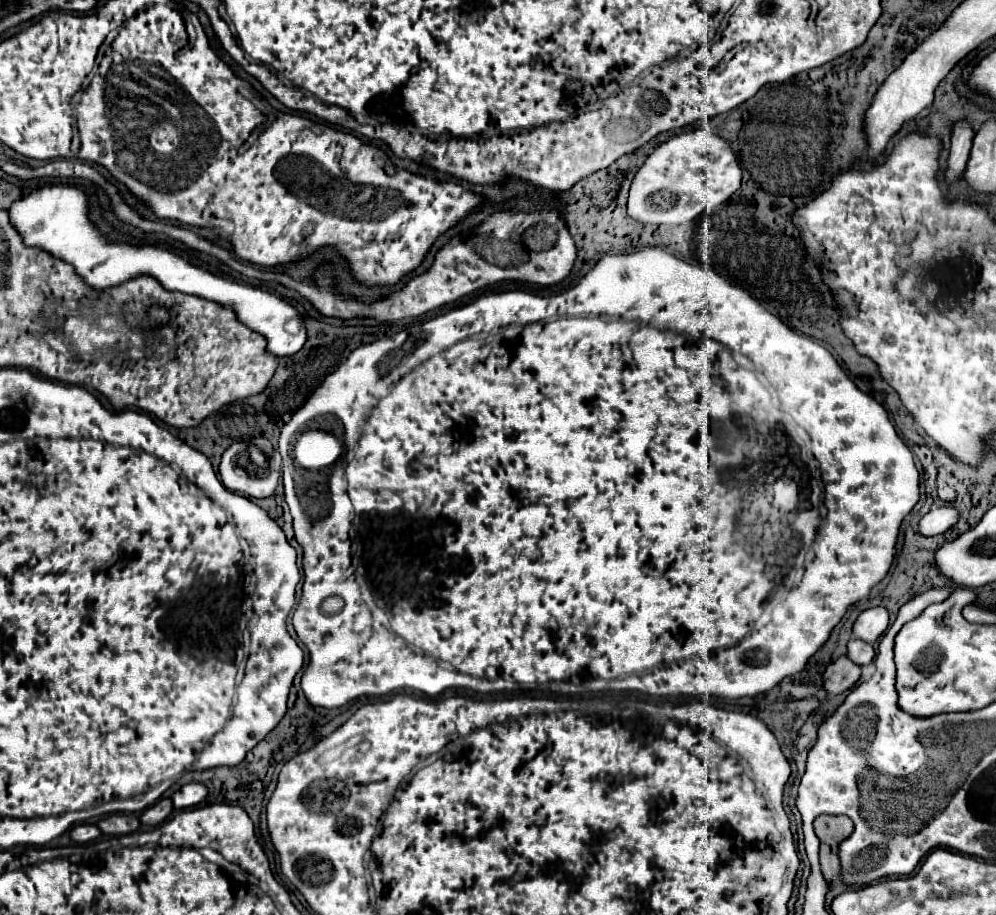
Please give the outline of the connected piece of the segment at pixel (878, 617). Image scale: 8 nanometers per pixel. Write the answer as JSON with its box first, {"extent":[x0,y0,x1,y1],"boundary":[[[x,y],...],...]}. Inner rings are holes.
{"extent":[853,606,889,644],"boundary":[[[877,606],[877,608],[869,608],[865,612],[859,614],[859,618],[855,620],[853,624],[853,636],[863,640],[863,642],[869,642],[869,644],[875,644],[877,638],[887,630],[889,626],[889,614],[885,608]]]}

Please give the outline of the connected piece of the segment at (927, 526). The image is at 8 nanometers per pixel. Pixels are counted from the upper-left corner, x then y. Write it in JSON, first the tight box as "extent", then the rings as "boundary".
{"extent":[917,508,959,536],"boundary":[[[939,508],[939,510],[931,510],[927,512],[919,524],[917,524],[917,532],[921,536],[937,536],[941,532],[945,532],[947,528],[951,528],[959,518],[959,512],[953,508]]]}

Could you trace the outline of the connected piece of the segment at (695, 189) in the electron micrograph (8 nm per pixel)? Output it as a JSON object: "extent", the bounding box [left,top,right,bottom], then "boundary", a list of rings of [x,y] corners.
{"extent":[629,126,741,224],"boundary":[[[707,126],[673,136],[645,160],[629,190],[629,216],[641,224],[691,222],[705,210],[727,202],[741,186],[741,168],[729,144]]]}

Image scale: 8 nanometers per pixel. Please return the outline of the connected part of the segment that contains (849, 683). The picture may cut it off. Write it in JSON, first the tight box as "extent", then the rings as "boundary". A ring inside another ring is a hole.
{"extent":[823,656,861,694],"boundary":[[[841,656],[839,660],[835,660],[833,664],[829,664],[823,672],[823,688],[827,690],[827,694],[843,694],[845,690],[853,688],[855,682],[861,676],[861,668],[857,664],[853,664],[849,658]]]}

